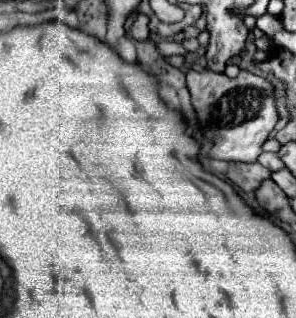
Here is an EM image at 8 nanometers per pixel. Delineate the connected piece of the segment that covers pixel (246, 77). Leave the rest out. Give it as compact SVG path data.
M188 70L188 90L192 94L192 104L198 114L198 124L206 138L214 140L210 158L232 160L232 162L256 162L262 152L262 144L268 140L270 132L278 122L274 86L268 78L242 70L236 78L218 74L212 70L196 72Z

